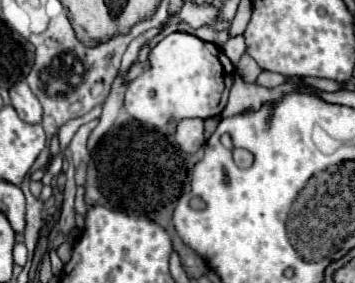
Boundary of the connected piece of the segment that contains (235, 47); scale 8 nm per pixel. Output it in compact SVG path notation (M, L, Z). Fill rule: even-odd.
M232 36L224 46L222 50L226 52L226 56L234 62L234 66L238 66L238 60L242 58L242 54L246 52L246 46L244 46L244 38L242 36Z

